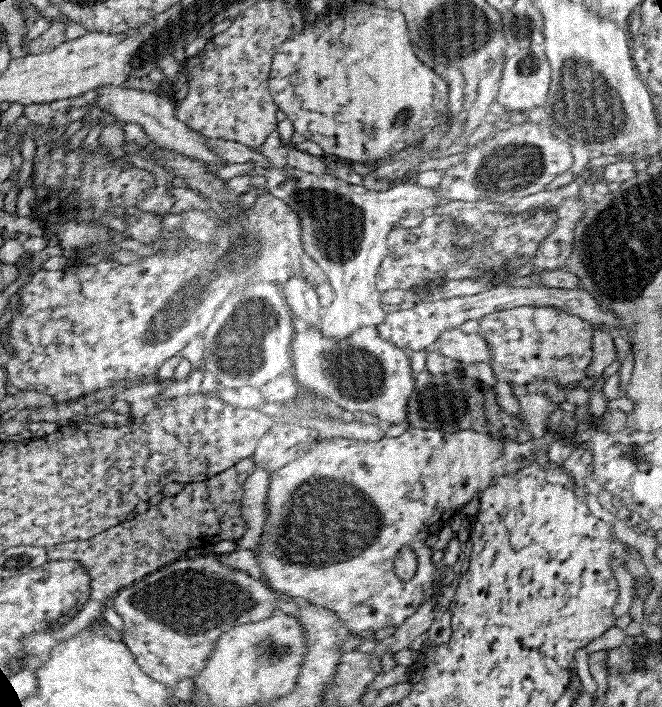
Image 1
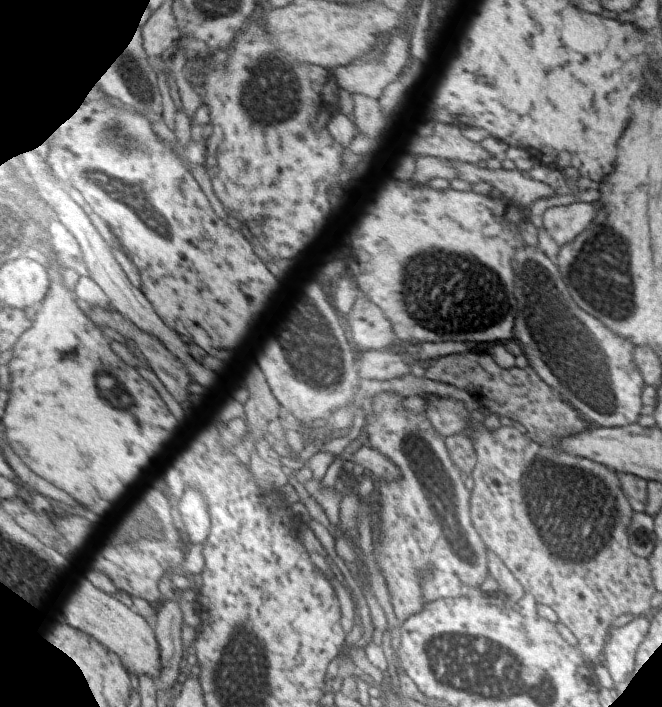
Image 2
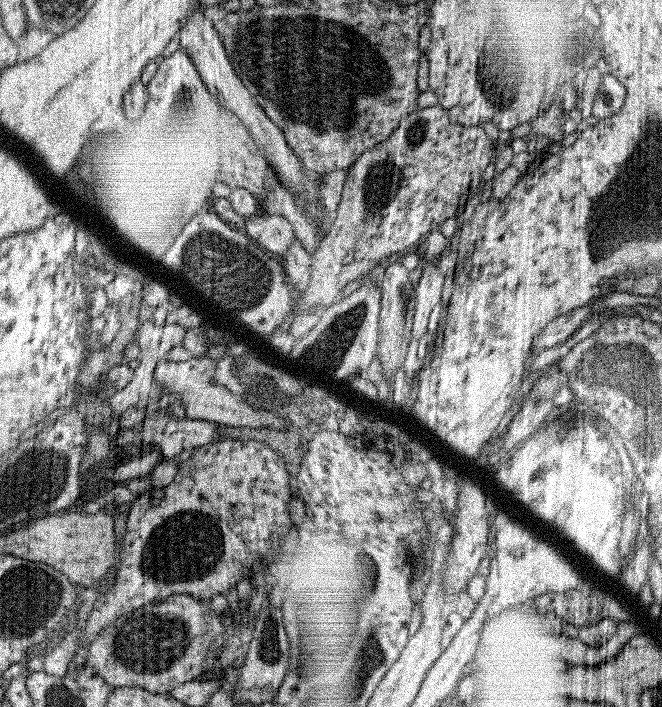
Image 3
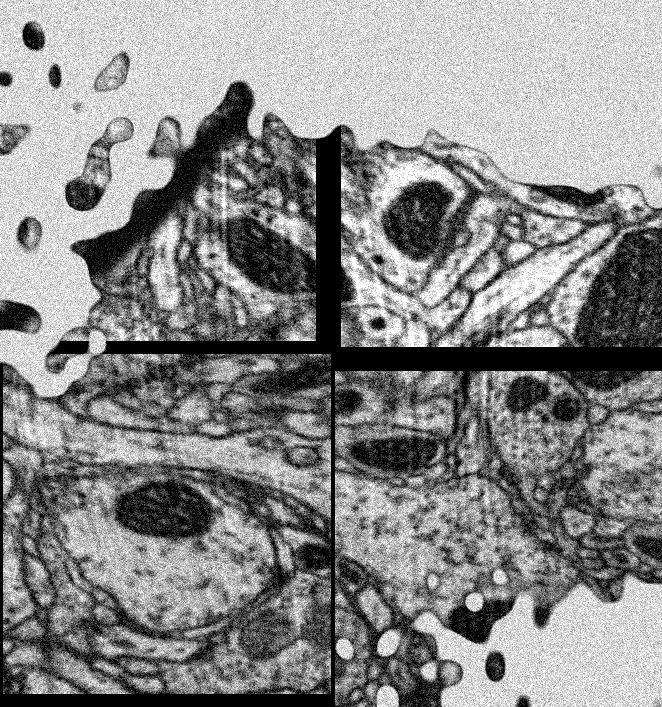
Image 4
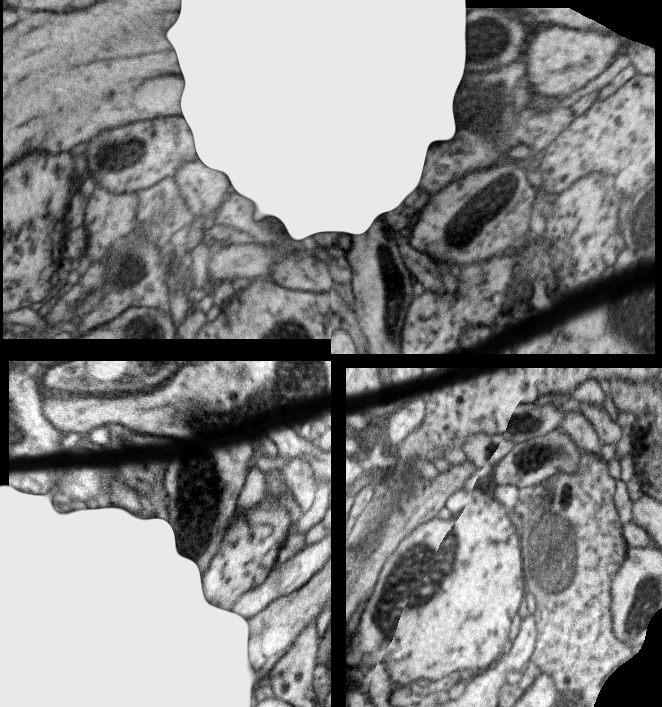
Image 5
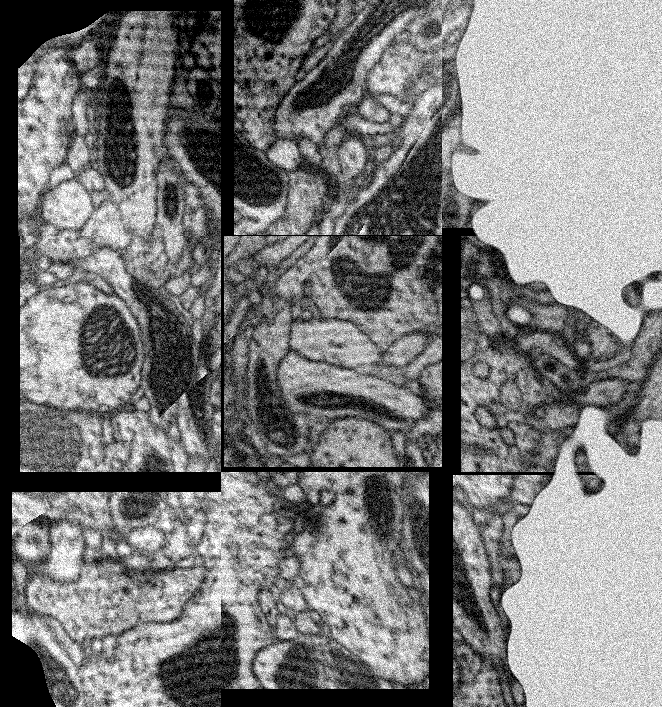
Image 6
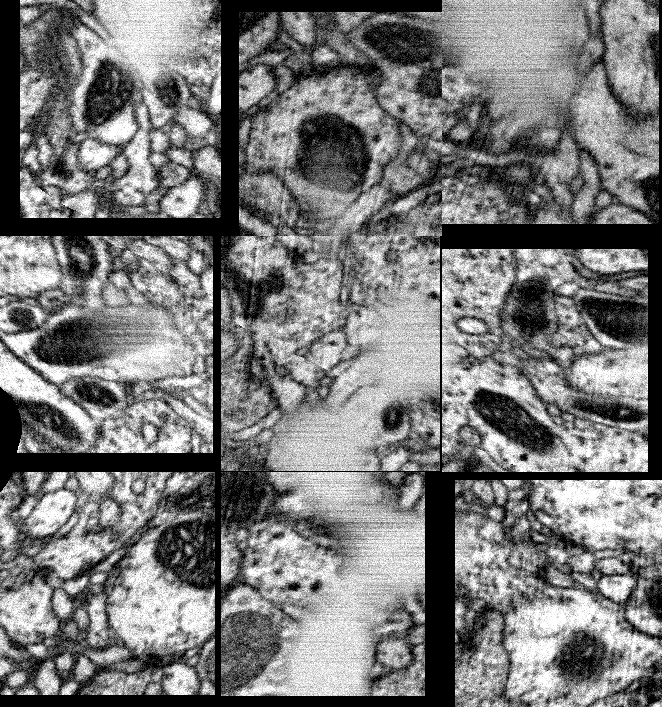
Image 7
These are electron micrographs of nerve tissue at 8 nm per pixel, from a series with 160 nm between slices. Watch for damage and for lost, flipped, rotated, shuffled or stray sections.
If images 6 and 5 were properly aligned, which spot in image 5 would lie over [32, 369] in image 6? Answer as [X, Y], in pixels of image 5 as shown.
[489, 612]

